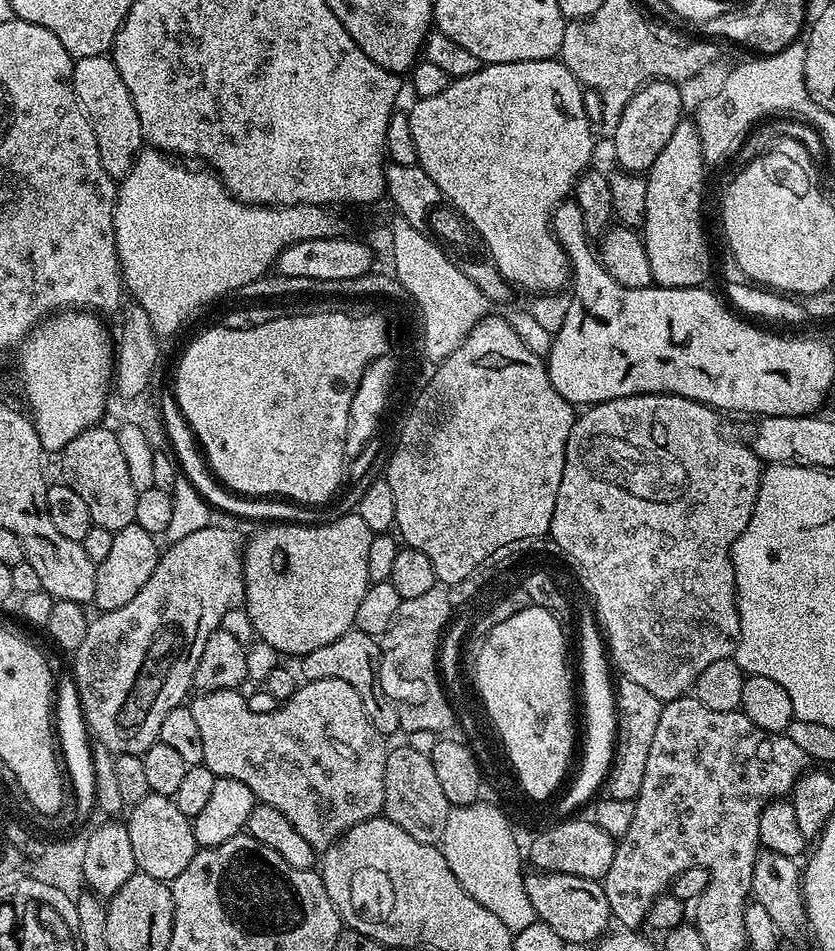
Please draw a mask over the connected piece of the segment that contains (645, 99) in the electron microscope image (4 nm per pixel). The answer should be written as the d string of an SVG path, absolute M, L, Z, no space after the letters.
M650 80L626 102L626 110L622 110L622 118L618 118L618 126L611 133L612 148L616 151L616 160L625 172L646 174L654 166L658 154L670 142L670 134L682 122L680 116L684 112L684 96L680 93L681 85L671 80Z

